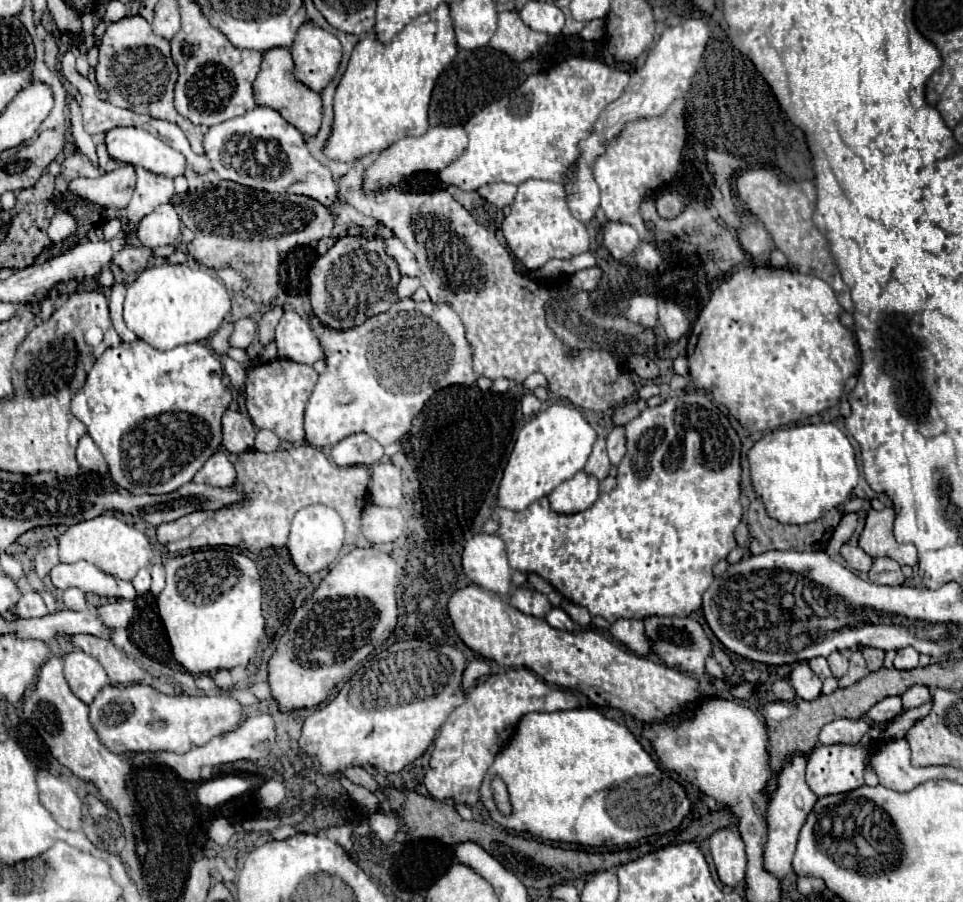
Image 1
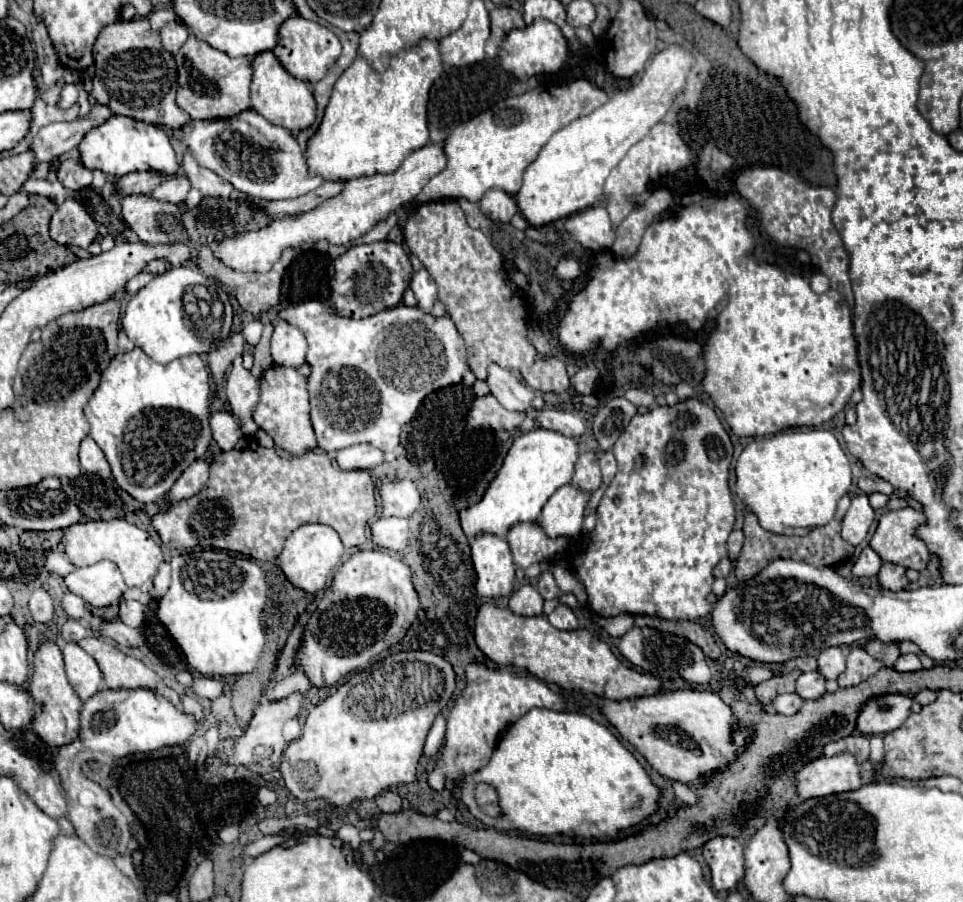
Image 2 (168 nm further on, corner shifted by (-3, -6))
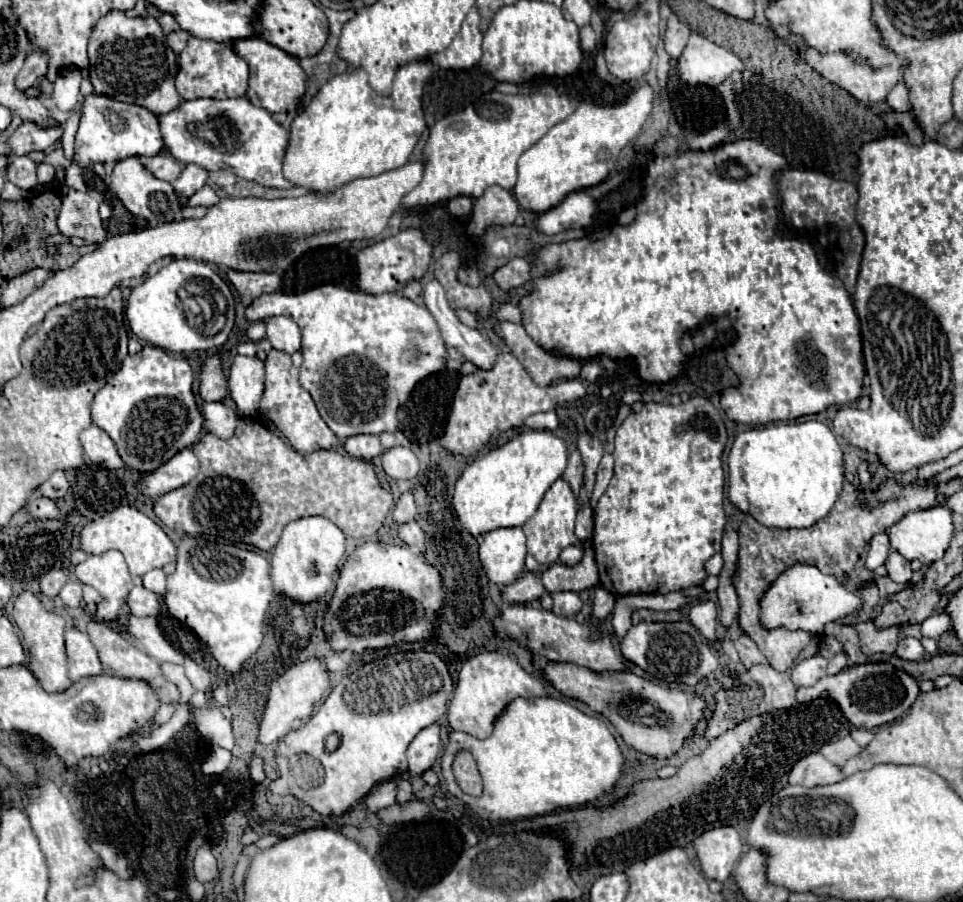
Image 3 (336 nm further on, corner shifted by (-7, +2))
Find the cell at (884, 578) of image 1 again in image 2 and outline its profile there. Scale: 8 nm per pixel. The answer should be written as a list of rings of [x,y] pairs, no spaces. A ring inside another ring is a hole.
[[[892,562],[882,564],[882,568],[878,572],[878,582],[882,588],[888,588],[894,592],[908,588],[908,584],[910,584],[910,580],[906,578],[906,568],[892,564]]]

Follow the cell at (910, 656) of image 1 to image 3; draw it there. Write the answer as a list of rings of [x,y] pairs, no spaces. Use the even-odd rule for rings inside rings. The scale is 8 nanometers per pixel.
[[[902,638],[898,642],[896,656],[900,660],[924,660],[926,658],[926,652],[924,652],[920,640],[916,640],[916,638]]]

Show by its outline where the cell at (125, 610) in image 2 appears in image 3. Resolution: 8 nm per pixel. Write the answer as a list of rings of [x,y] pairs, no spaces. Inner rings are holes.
[[[136,586],[130,590],[128,606],[134,616],[156,616],[160,612],[158,594],[146,590],[144,586]]]

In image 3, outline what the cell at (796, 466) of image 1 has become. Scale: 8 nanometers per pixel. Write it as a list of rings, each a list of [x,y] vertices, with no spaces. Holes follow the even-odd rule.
[[[796,420],[752,428],[736,436],[728,454],[728,498],[742,512],[770,528],[810,528],[832,510],[844,486],[844,456],[832,430],[818,420]]]

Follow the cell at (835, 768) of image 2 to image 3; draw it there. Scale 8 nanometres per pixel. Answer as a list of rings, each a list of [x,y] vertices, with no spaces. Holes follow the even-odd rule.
[[[808,754],[806,758],[798,760],[798,764],[790,772],[790,784],[814,788],[814,786],[824,786],[824,784],[836,784],[844,780],[846,774],[842,772],[840,766],[832,764],[820,754]]]

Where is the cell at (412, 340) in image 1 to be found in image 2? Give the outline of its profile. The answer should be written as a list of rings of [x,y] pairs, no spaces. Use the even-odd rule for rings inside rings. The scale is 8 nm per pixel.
[[[308,300],[282,310],[278,316],[296,326],[308,340],[306,362],[310,364],[310,418],[318,438],[318,448],[326,452],[336,452],[360,442],[368,442],[384,452],[394,450],[398,446],[402,426],[414,418],[424,396],[442,386],[462,382],[462,374],[468,370],[464,340],[454,322],[450,318],[434,318],[424,314],[420,308],[398,304],[374,316],[354,320],[340,316],[328,302]]]

